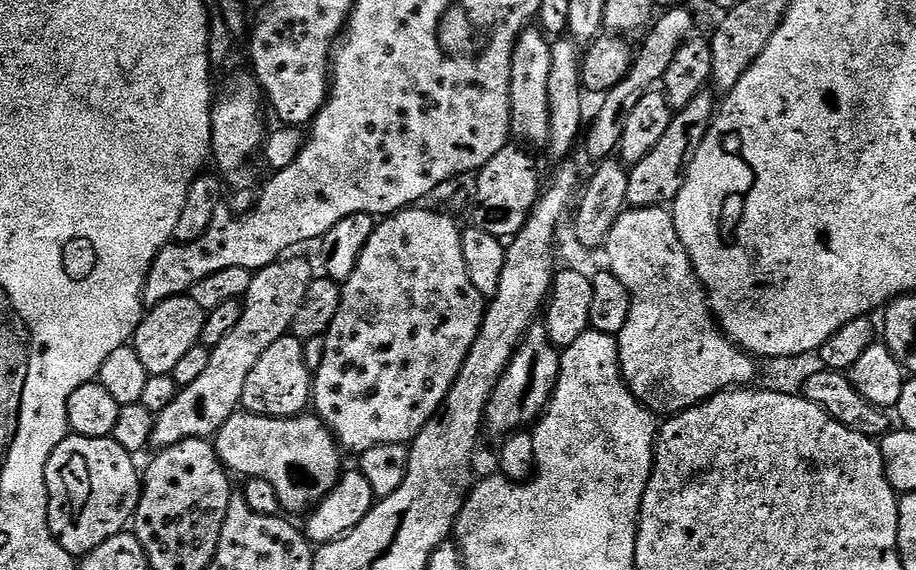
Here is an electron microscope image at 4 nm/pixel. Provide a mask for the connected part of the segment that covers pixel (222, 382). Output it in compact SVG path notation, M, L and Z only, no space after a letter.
M281 258L276 263L252 274L250 290L242 301L244 309L242 318L238 318L238 326L234 326L234 330L230 330L230 334L226 334L226 338L222 338L222 342L218 342L218 346L211 349L210 362L206 366L206 371L195 382L190 382L190 386L179 389L174 402L170 402L166 410L156 413L156 425L151 443L153 449L169 448L190 438L207 440L215 437L220 427L240 408L242 389L246 387L246 378L250 370L254 370L258 358L262 358L263 352L270 346L274 346L278 338L291 333L294 318L298 315L302 302L306 302L306 290L310 290L310 282L314 278L314 271L312 272L311 266L306 261L288 259L292 258Z

